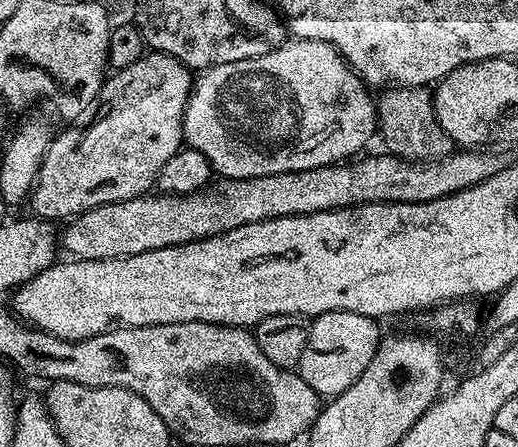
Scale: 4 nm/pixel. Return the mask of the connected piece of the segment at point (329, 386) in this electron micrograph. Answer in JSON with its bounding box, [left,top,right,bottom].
[299,311,383,399]

